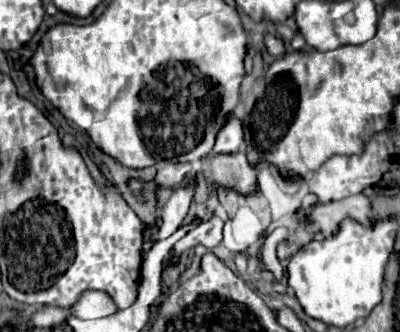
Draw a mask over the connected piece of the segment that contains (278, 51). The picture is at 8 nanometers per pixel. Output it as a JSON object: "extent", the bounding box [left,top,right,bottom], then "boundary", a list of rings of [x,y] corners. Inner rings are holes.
{"extent":[264,34,286,58],"boundary":[[[264,34],[264,46],[266,46],[268,54],[274,56],[274,58],[284,56],[284,52],[286,52],[284,50],[284,42],[278,36],[274,36],[274,34]]]}

